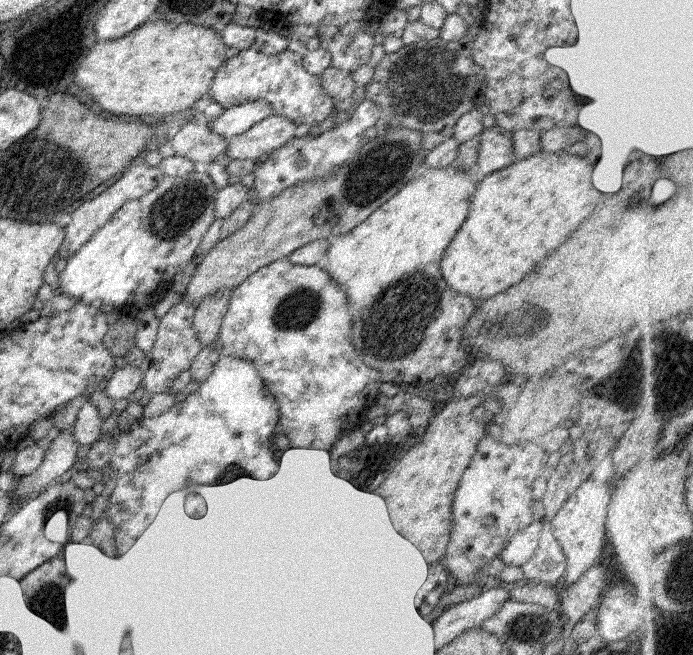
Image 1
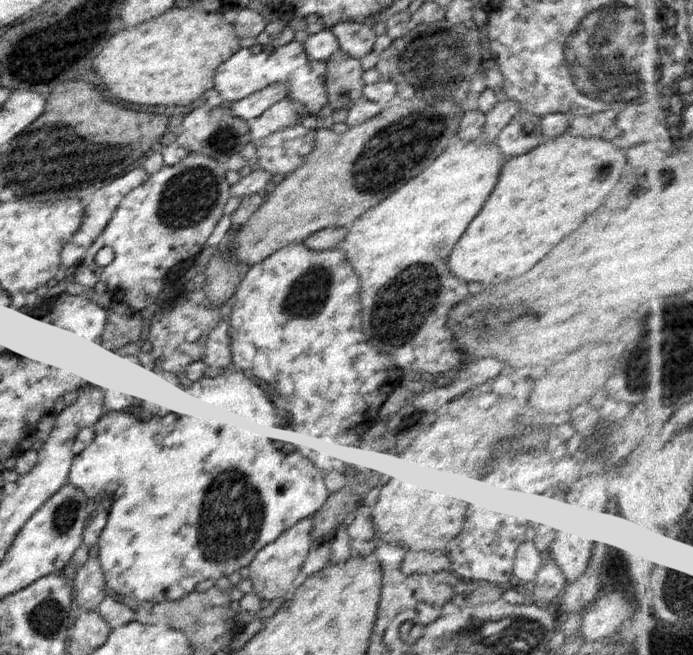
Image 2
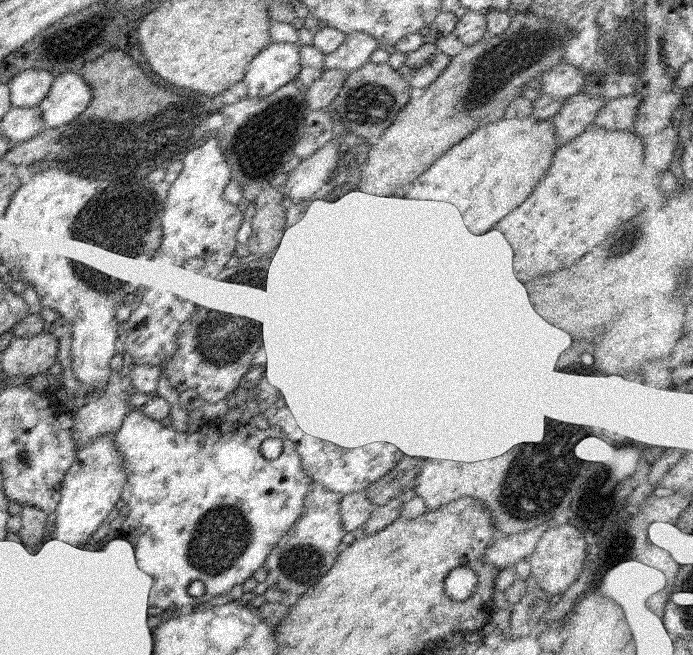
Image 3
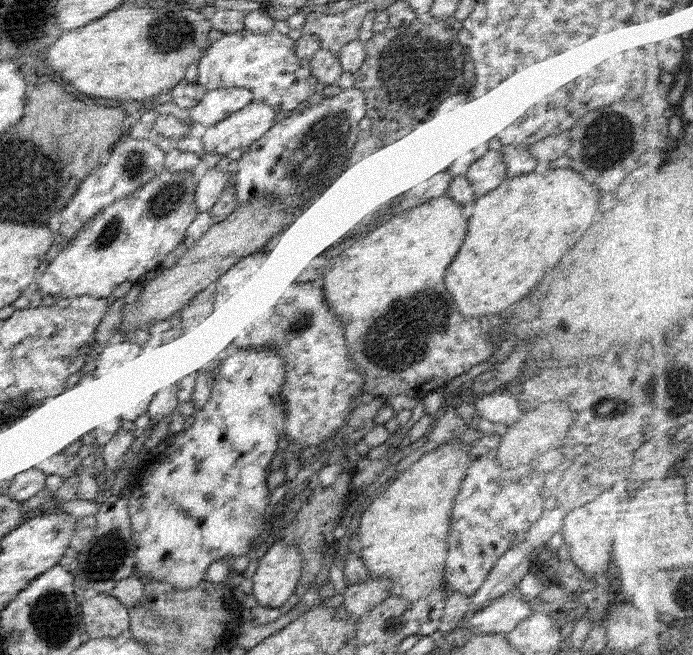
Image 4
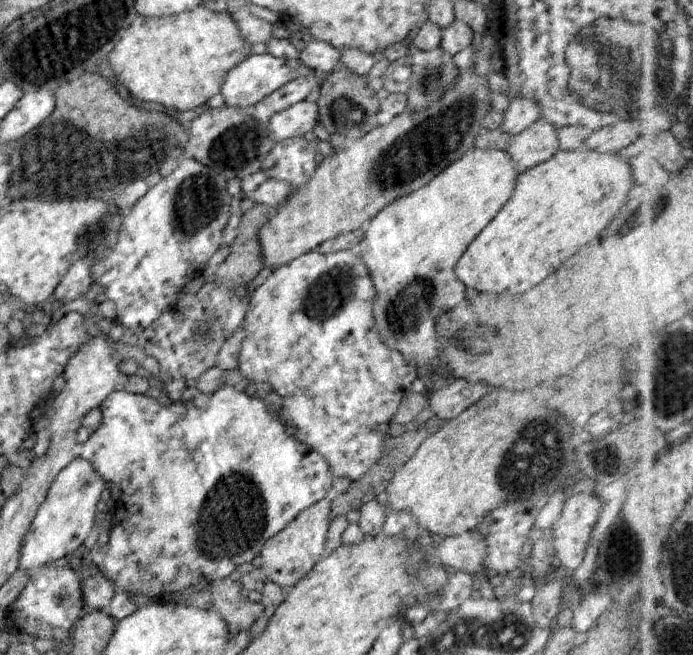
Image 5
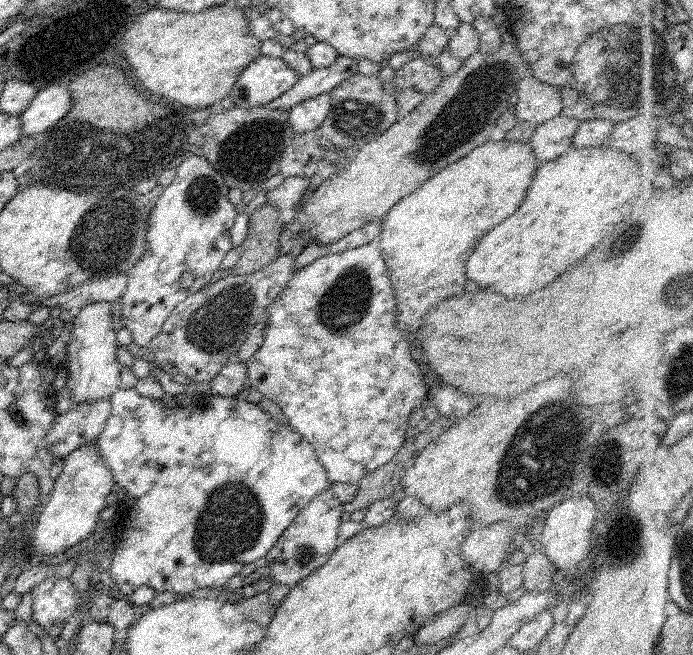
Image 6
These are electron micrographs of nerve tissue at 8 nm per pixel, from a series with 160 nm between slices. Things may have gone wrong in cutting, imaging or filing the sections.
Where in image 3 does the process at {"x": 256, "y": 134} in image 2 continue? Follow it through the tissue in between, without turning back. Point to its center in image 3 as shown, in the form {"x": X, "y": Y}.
{"x": 324, "y": 92}

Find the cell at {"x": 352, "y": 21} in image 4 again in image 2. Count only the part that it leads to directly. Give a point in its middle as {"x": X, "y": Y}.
{"x": 359, "y": 40}

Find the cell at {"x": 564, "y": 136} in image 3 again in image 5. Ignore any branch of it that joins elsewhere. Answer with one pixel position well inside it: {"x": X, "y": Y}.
{"x": 540, "y": 142}

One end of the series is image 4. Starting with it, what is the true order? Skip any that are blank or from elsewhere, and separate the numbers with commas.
4, 1, 2, 5, 6, 3

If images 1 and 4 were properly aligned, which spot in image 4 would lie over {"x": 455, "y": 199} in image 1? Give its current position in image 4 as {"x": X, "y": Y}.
{"x": 466, "y": 216}

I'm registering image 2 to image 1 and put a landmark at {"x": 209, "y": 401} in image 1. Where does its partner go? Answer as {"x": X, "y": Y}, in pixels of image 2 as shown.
{"x": 211, "y": 395}

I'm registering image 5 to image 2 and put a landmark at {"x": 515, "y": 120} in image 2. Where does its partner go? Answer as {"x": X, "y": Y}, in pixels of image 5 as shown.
{"x": 509, "y": 136}

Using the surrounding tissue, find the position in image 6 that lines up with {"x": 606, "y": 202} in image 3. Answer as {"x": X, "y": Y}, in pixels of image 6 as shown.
{"x": 603, "y": 213}

